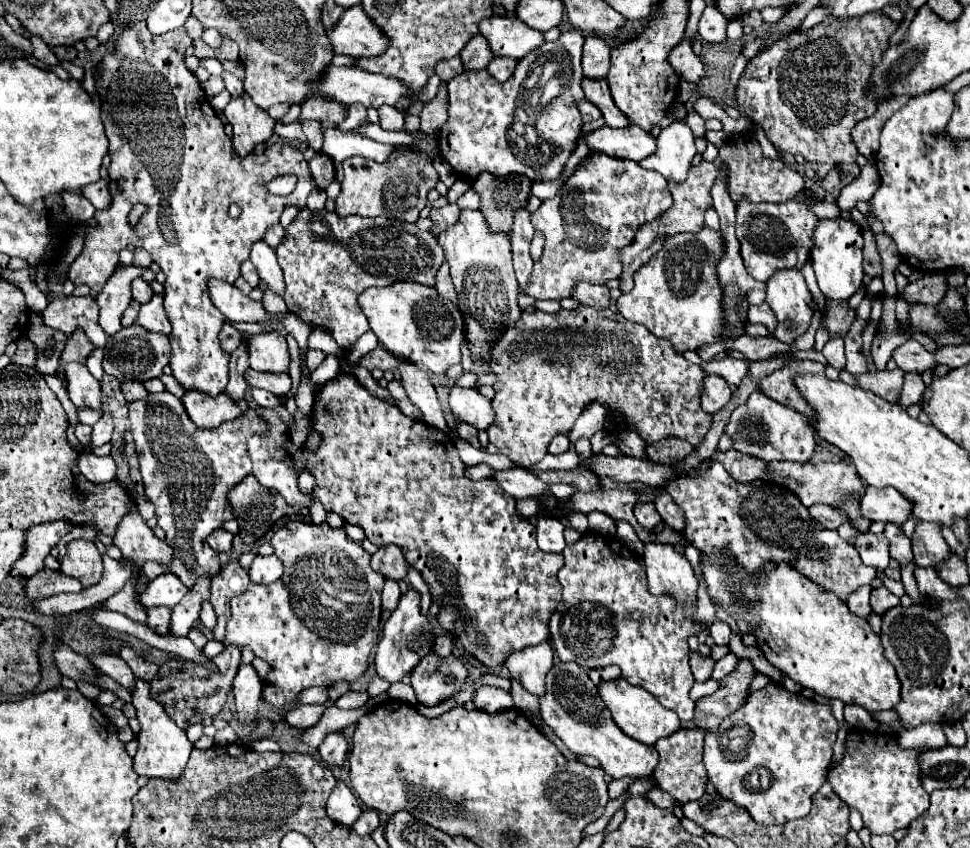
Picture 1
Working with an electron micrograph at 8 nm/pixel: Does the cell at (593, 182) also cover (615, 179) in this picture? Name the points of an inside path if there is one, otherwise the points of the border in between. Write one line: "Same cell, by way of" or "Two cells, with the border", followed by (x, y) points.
Same cell, by way of (595, 176)

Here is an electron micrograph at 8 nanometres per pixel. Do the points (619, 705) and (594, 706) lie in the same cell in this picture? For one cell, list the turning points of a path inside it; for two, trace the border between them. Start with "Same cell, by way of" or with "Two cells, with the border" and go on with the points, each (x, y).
Two cells, with the border (599, 686), (601, 698), (604, 700), (605, 706), (610, 710), (613, 722), (616, 722), (616, 725), (626, 735), (637, 741)

